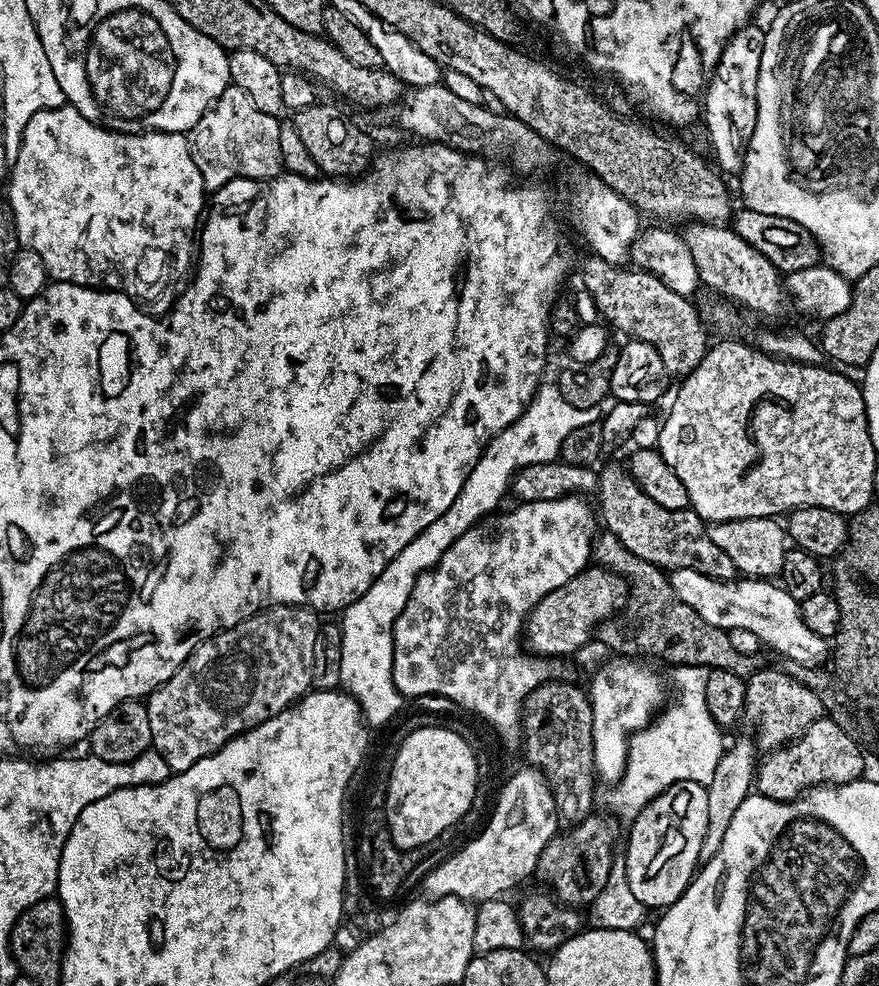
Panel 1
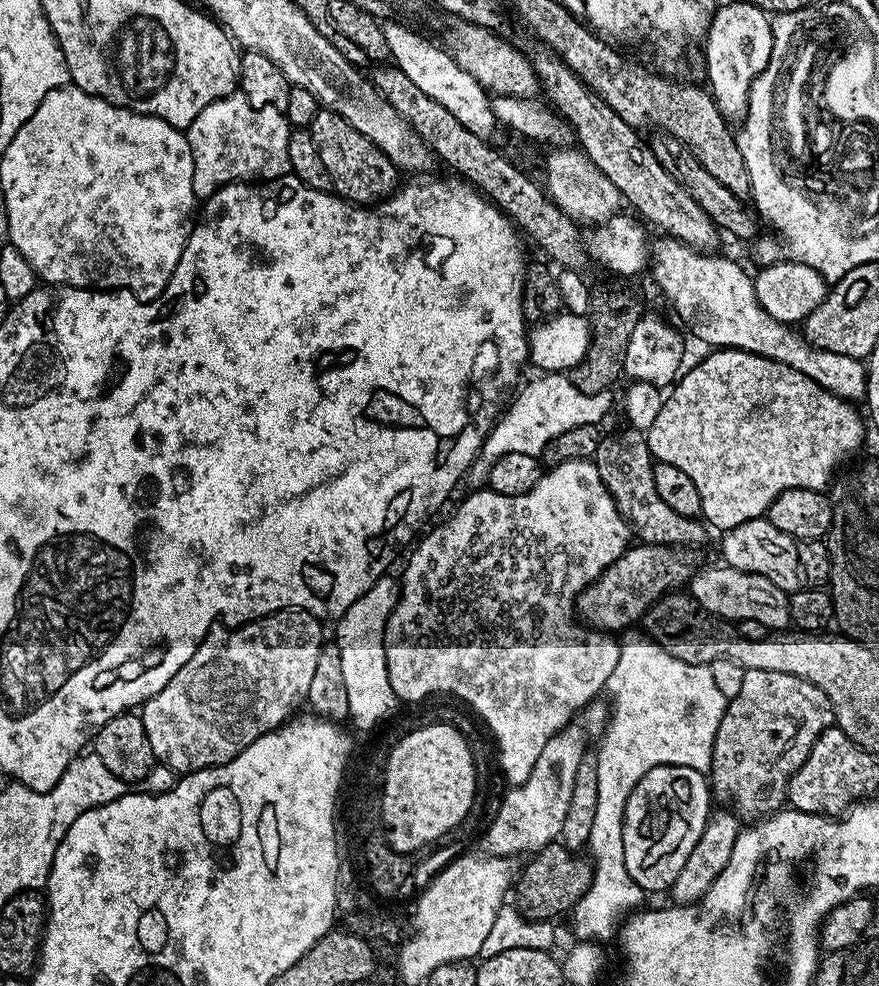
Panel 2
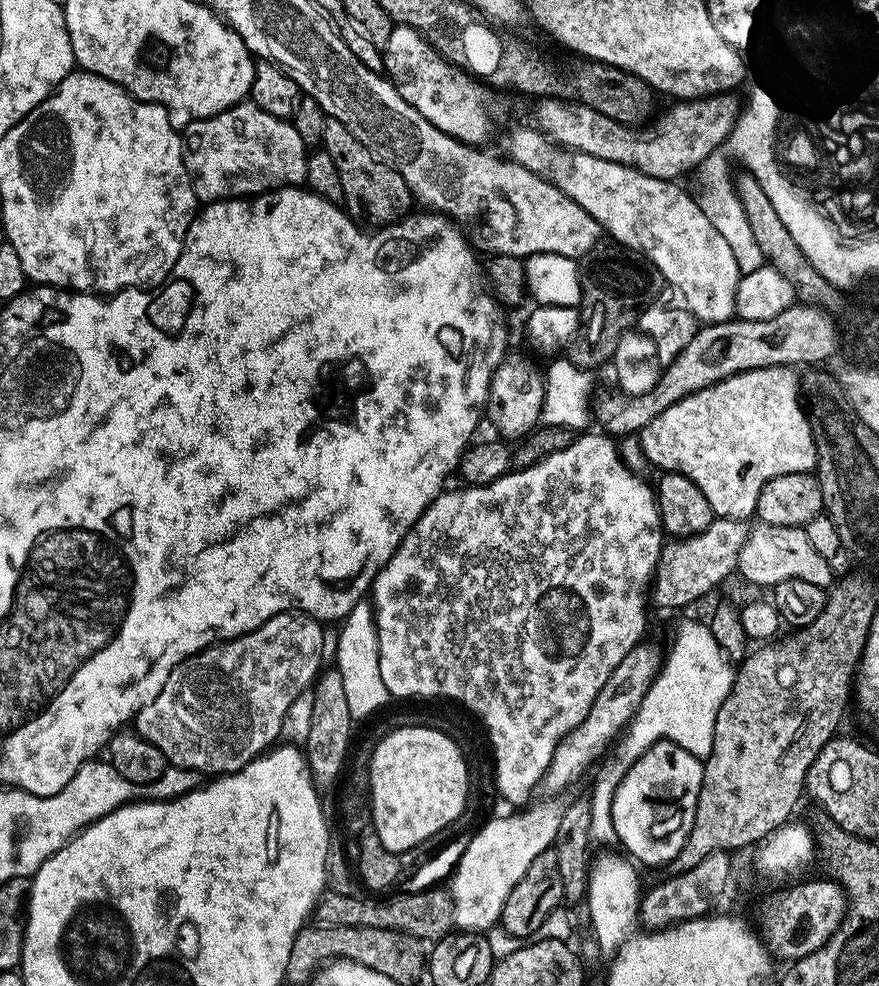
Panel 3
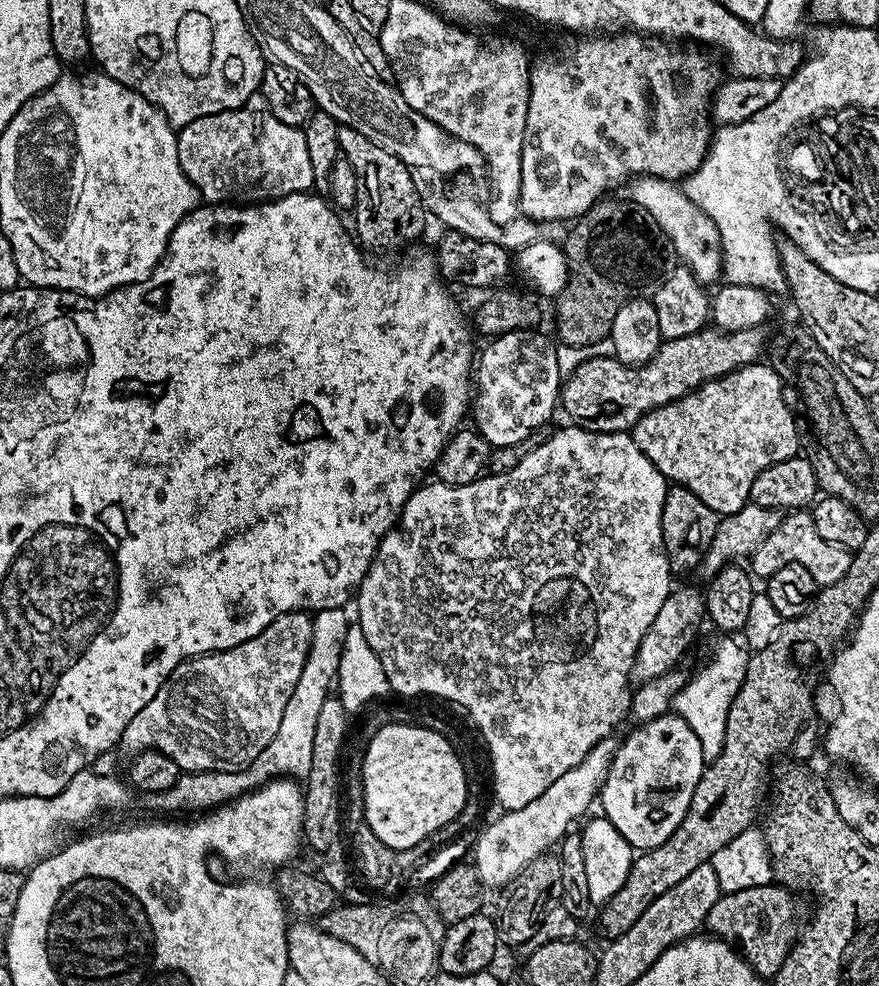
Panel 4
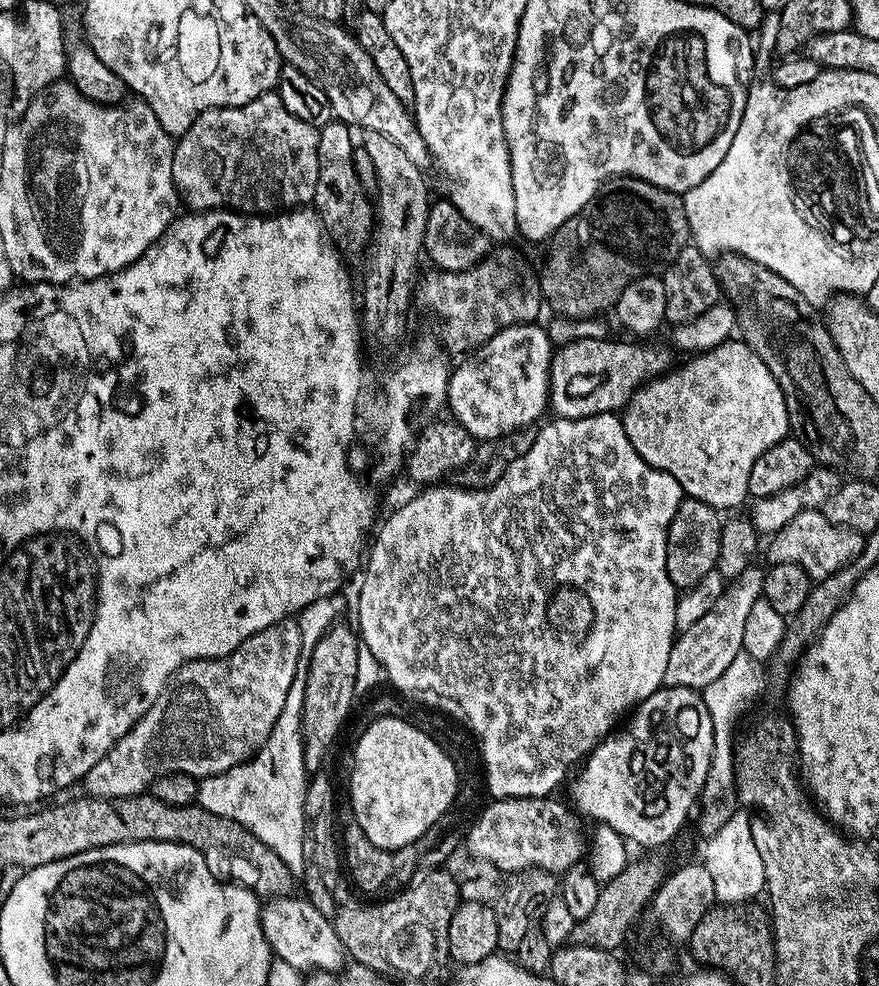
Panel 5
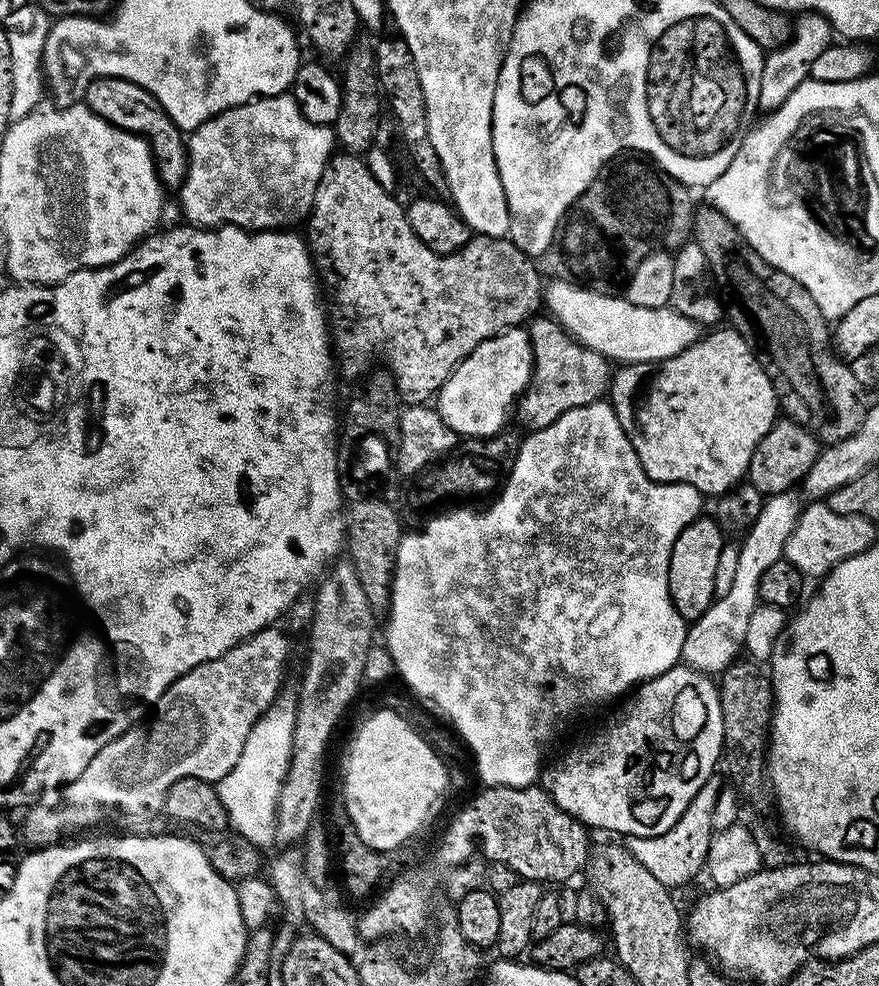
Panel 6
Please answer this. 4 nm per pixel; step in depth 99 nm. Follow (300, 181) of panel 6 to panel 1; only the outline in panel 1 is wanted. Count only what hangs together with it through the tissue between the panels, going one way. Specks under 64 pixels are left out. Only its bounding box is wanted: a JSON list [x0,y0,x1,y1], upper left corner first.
[187,86,283,194]

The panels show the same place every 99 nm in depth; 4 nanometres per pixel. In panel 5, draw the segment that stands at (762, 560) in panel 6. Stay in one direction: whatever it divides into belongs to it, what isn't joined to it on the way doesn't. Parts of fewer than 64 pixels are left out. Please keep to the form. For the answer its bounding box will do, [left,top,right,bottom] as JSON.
[664,565,764,690]

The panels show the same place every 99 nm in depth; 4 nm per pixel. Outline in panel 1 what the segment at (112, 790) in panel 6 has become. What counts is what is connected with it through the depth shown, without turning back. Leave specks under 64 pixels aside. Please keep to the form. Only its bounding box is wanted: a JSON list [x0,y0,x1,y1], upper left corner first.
[147,604,319,773]

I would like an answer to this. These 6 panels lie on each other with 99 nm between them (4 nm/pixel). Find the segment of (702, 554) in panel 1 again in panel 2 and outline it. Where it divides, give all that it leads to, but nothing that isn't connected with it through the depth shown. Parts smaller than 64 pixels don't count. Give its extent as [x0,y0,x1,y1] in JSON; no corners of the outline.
[594,426,707,548]

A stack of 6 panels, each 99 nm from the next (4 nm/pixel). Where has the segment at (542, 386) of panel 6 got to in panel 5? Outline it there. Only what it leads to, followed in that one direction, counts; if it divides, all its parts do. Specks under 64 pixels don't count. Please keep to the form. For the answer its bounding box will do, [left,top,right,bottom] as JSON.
[548,336,673,420]

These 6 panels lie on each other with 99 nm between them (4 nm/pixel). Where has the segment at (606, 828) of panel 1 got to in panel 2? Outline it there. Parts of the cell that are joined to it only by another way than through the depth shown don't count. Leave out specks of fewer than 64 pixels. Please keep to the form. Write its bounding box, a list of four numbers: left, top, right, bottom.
[514,842,592,921]

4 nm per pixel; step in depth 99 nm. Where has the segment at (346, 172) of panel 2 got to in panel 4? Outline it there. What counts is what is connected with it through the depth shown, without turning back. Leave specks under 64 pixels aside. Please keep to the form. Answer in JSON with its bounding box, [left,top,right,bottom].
[338,126,426,248]

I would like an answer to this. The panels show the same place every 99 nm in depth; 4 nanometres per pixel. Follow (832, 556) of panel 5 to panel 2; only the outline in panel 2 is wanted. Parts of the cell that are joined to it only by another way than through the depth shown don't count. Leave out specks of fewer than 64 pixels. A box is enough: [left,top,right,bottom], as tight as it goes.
[720,518,802,594]

